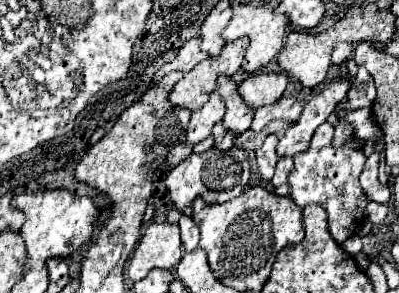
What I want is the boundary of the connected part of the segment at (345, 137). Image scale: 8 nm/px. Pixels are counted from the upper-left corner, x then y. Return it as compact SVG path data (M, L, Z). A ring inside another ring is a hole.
M339 121L337 125L335 125L335 133L333 133L333 147L341 147L341 145L351 145L353 149L355 148L363 148L366 144L365 140L360 140L355 136L355 129L353 129L353 125L351 123L343 123L343 121Z

